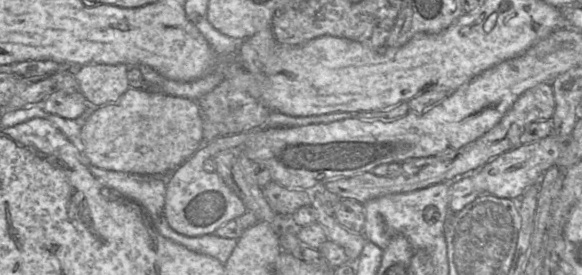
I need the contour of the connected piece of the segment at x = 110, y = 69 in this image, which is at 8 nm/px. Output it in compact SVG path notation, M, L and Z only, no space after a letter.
M86 64L74 67L75 78L79 91L86 98L89 106L100 107L116 102L128 89L128 68L125 64Z

